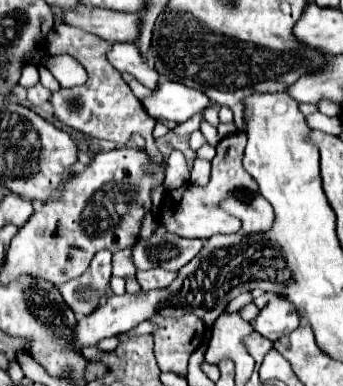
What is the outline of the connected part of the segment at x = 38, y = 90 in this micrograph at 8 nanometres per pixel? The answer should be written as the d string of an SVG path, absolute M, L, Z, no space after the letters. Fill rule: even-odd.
M37 83L37 85L31 87L31 89L27 89L27 99L29 99L33 105L43 105L43 103L49 101L49 97L51 97L51 91L45 89L41 83Z

